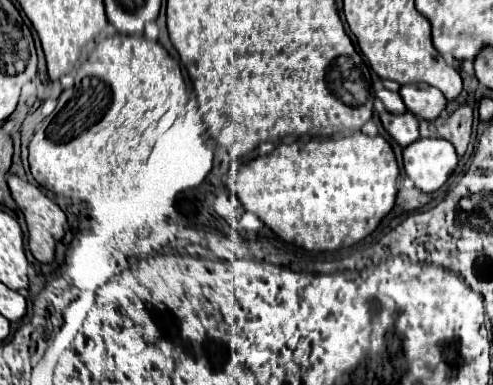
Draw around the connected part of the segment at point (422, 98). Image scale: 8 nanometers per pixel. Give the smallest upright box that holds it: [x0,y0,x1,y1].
[399,85,447,119]

